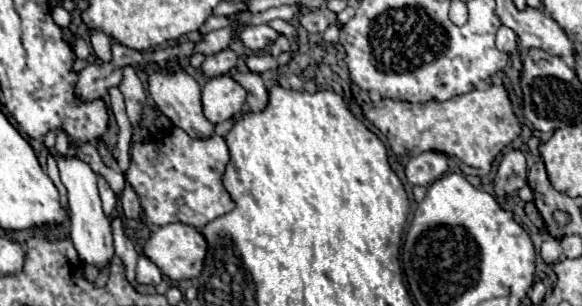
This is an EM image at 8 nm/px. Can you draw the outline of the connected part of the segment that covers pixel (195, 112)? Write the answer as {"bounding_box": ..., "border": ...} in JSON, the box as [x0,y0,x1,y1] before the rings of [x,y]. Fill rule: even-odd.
{"bounding_box":[148,66,214,138],"border":[[[180,66],[176,70],[170,70],[170,72],[150,74],[148,84],[150,84],[150,94],[152,94],[154,102],[158,104],[162,114],[166,114],[172,120],[174,126],[182,128],[192,138],[210,138],[210,136],[214,136],[214,124],[208,122],[208,118],[204,118],[204,110],[202,110],[202,102],[200,102],[200,86]]]}

